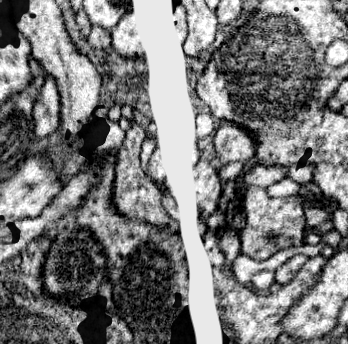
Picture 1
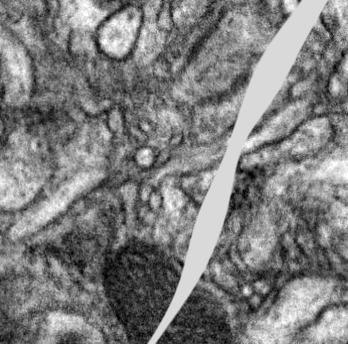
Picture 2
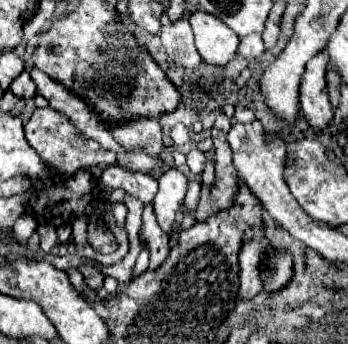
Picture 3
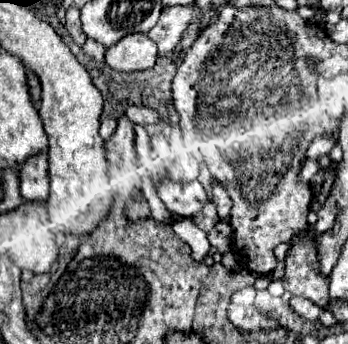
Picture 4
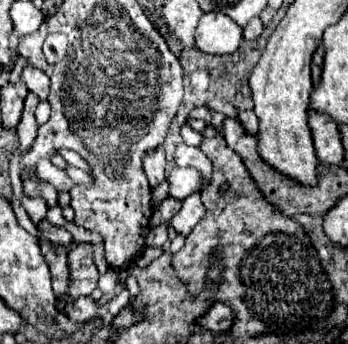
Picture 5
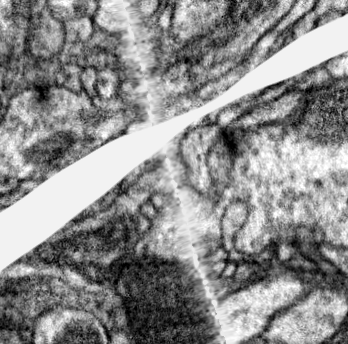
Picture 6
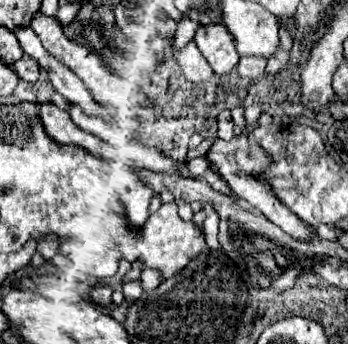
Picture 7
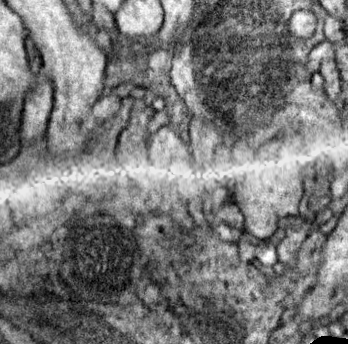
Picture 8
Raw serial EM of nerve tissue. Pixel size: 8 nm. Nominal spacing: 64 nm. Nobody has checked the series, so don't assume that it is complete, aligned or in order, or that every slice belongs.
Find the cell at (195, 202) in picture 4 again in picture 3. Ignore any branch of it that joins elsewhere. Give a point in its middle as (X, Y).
(166, 201)

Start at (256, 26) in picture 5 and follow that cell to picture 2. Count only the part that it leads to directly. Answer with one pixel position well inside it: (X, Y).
(84, 46)

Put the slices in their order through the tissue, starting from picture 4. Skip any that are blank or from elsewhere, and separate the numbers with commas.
4, 5, 8, 1, 3, 2, 7, 6

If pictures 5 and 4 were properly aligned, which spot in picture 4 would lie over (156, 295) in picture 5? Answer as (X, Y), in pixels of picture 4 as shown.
(224, 302)

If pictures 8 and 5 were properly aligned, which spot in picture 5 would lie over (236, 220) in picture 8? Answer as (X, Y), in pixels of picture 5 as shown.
(143, 245)

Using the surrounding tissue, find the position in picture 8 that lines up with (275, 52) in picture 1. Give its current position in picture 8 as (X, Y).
(244, 28)

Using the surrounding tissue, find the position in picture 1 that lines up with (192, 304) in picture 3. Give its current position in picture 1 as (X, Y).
(152, 305)

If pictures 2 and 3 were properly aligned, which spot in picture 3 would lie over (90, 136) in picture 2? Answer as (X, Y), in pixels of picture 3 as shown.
(247, 141)

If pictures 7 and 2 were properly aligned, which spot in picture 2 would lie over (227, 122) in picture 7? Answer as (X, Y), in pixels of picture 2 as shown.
(112, 111)

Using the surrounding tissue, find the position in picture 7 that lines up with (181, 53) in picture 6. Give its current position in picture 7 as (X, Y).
(148, 101)

